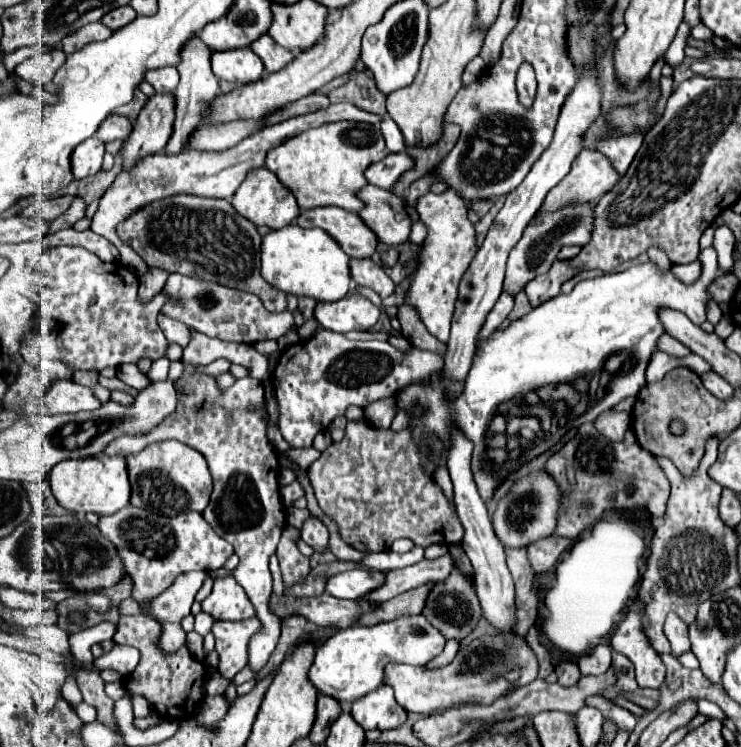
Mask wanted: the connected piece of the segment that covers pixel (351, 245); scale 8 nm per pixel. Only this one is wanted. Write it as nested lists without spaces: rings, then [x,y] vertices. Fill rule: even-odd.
[[[339,207],[305,209],[297,217],[297,225],[323,229],[353,259],[371,257],[377,249],[377,237],[369,233],[369,227],[365,227],[361,217]]]

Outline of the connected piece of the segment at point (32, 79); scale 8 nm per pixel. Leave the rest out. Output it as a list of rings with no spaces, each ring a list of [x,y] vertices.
[[[61,49],[53,51],[53,53],[39,53],[35,57],[25,59],[21,65],[15,67],[15,73],[31,83],[35,89],[45,91],[45,85],[49,85],[53,81],[53,73],[57,73],[57,69],[65,63],[65,53]]]

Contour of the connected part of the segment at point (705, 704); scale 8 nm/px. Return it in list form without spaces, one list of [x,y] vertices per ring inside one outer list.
[[[701,699],[701,701],[697,701],[697,709],[699,709],[699,713],[701,715],[707,715],[707,717],[715,717],[715,719],[725,719],[725,713],[715,705],[715,703],[711,703],[711,701],[705,701],[705,699]]]

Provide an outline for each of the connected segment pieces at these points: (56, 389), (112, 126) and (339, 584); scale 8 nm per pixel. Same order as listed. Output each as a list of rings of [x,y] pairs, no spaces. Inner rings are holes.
[[[57,381],[49,387],[43,407],[29,405],[23,411],[17,411],[17,413],[23,413],[23,415],[35,415],[35,413],[57,415],[57,413],[93,411],[93,409],[99,409],[99,407],[101,407],[101,401],[91,393],[89,387],[77,385],[75,381]]]
[[[109,115],[99,131],[97,131],[97,137],[103,141],[103,143],[109,143],[109,141],[125,141],[129,137],[129,133],[133,131],[133,123],[127,119],[127,117],[121,117],[121,115]]]
[[[353,569],[353,571],[345,571],[329,577],[325,589],[329,595],[337,599],[359,599],[365,593],[383,585],[383,581],[385,581],[385,575],[379,571]]]

